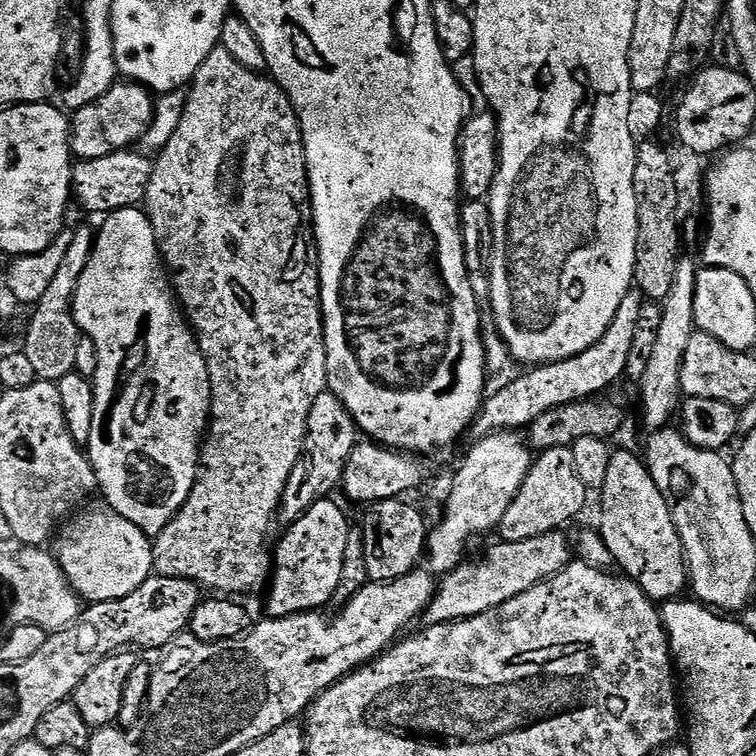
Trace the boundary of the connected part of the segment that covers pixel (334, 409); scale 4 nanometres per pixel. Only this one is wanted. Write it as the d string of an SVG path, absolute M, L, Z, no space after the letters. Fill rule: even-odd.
M325 390L318 398L314 398L314 406L308 415L306 440L306 447L300 453L294 474L303 484L310 485L313 497L320 498L331 493L328 491L335 484L337 487L338 475L341 473L344 462L358 443L356 421L345 411L344 404L334 393Z

